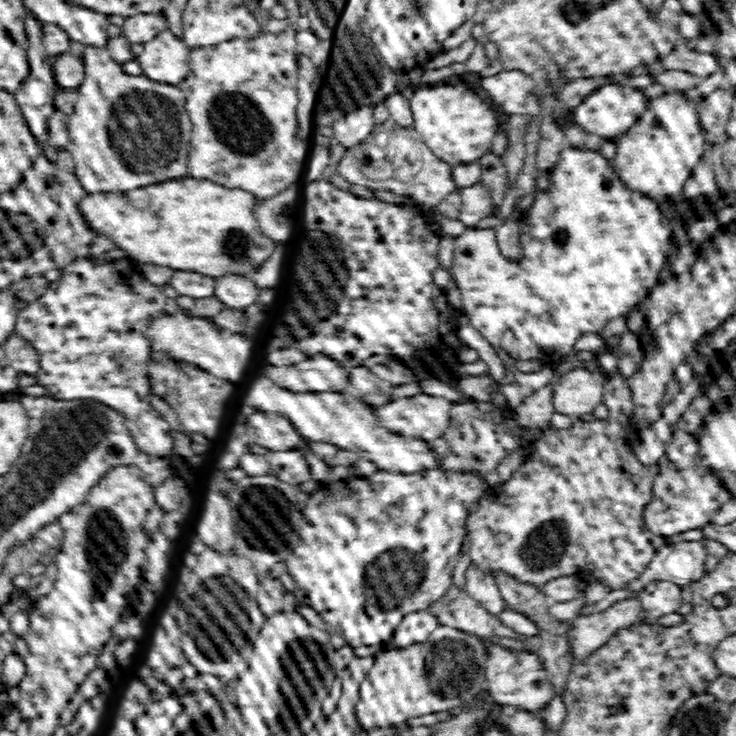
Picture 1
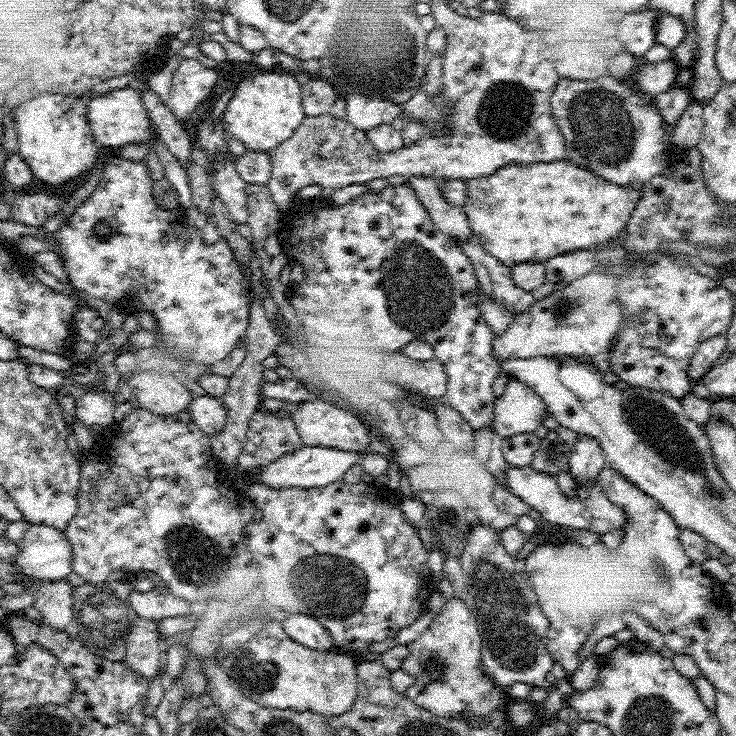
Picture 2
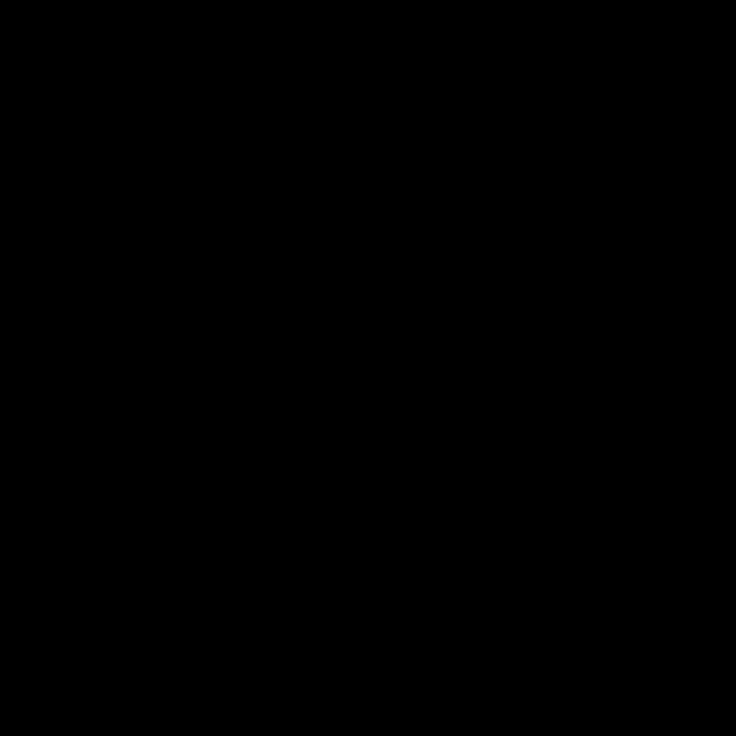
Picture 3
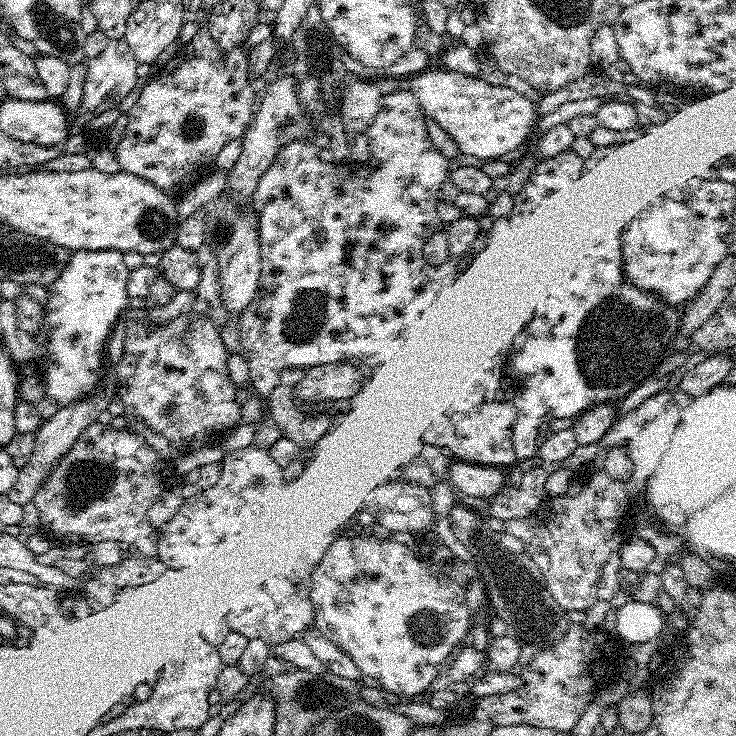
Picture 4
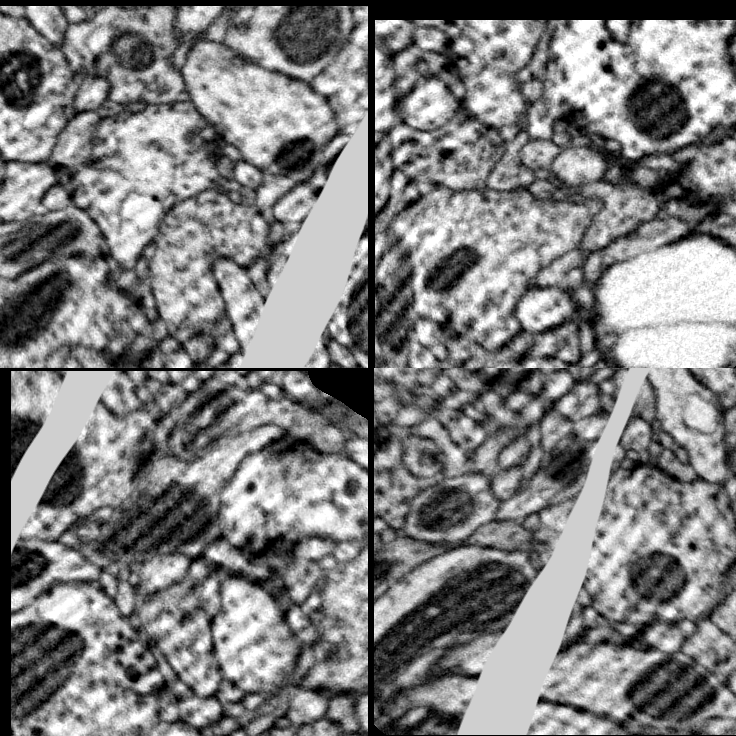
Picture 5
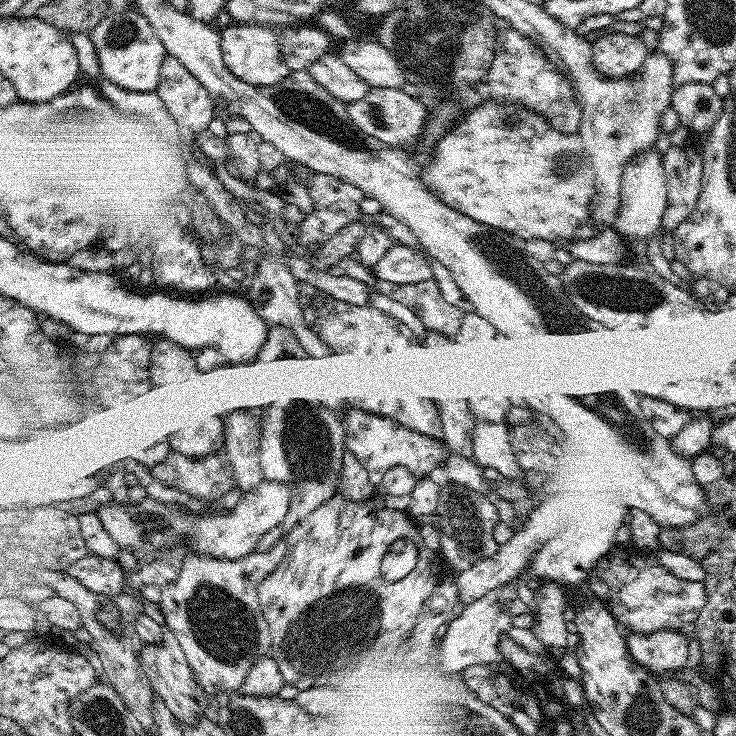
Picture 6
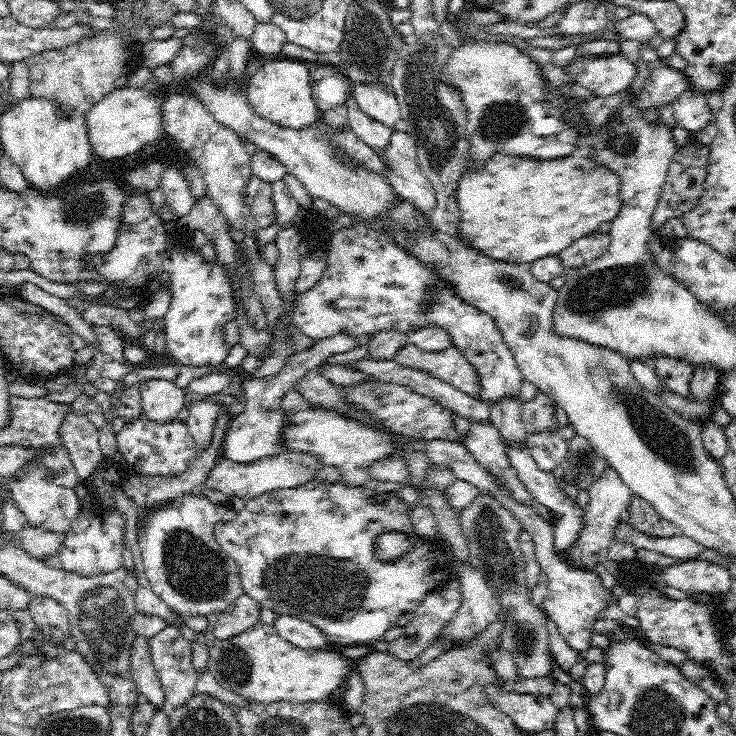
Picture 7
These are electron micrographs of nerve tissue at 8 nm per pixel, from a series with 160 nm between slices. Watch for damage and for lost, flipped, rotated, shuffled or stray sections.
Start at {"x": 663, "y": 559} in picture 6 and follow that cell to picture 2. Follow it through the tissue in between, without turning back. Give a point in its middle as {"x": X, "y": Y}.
{"x": 597, "y": 513}

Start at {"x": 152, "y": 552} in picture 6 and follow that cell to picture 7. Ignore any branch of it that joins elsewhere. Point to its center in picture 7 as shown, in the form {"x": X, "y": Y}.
{"x": 291, "y": 470}

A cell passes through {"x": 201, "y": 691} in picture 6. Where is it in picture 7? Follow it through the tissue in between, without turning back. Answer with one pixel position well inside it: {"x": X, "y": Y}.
{"x": 172, "y": 656}

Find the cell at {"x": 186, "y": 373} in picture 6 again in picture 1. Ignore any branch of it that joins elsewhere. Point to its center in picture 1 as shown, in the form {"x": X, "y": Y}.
{"x": 579, "y": 392}

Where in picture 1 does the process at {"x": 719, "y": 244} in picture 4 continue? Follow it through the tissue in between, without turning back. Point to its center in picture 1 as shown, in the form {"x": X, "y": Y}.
{"x": 656, "y": 153}

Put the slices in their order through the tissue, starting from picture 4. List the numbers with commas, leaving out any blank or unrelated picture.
4, 5, 1, 2, 7, 6

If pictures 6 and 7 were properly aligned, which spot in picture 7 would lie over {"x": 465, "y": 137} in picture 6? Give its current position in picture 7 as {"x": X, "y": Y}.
{"x": 458, "y": 168}

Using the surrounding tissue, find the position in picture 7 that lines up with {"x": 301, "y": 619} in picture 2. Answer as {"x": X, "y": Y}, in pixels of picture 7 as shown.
{"x": 286, "y": 624}

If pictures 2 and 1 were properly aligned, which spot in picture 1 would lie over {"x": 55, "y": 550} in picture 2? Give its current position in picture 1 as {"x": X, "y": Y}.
{"x": 674, "y": 557}

